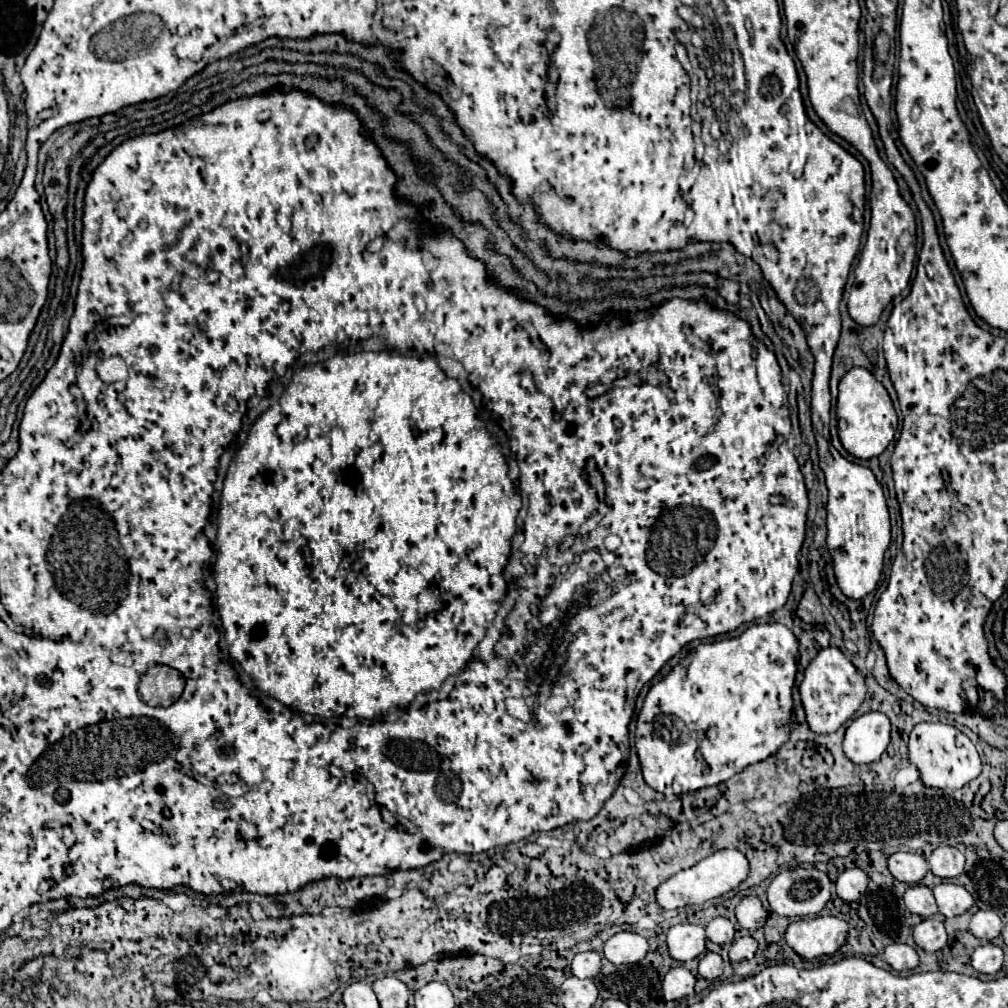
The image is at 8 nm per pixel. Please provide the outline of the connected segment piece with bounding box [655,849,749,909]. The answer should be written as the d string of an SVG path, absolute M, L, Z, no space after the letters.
M721 849L721 851L715 851L713 855L705 857L697 865L693 865L689 869L683 869L677 875L669 877L667 881L663 881L655 889L655 897L657 897L657 903L663 909L679 909L679 907L687 907L687 905L697 905L697 903L705 903L709 899L715 899L719 895L729 893L747 875L749 875L749 863L747 863L747 857L741 851L737 851L737 849Z

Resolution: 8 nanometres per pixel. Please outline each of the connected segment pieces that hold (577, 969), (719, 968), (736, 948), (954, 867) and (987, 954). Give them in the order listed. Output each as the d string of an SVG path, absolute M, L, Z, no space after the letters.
M585 951L577 953L573 963L571 963L571 973L579 979L589 979L595 977L601 971L601 957L597 951Z
M707 951L699 961L699 975L705 979L717 979L723 975L723 959L717 953Z
M745 935L745 937L733 941L733 947L729 951L729 957L731 957L731 961L753 959L753 955L757 953L757 949L759 949L759 943L751 935Z
M937 847L927 861L929 861L931 873L941 879L957 877L963 873L963 867L965 867L965 857L955 847Z
M987 943L987 945L981 945L973 951L971 955L971 965L975 967L975 971L979 973L987 973L987 975L993 975L997 973L1001 967L1003 967L1003 949L993 945L993 943Z

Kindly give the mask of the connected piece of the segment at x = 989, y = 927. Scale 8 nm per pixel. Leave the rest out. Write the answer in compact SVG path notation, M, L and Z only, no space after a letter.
M979 909L971 917L971 933L977 939L991 941L991 939L995 939L1001 933L1001 929L1003 929L1003 923L1001 923L999 915L995 911L991 911L991 909L987 909L987 911Z

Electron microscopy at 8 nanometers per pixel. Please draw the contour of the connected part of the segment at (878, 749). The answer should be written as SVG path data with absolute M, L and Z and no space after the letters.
M865 713L853 719L853 723L847 727L843 751L853 763L873 763L887 749L889 733L891 723L885 713Z

